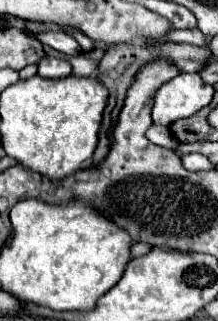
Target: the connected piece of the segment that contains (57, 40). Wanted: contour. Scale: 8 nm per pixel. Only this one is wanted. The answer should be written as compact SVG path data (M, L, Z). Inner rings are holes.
M58 29L38 33L36 37L38 37L40 43L50 45L52 49L56 49L56 51L60 51L60 53L66 53L66 55L80 55L80 53L82 53L82 49L80 49L80 45L76 43L76 39L72 39L70 35L62 33L62 31L58 31Z

